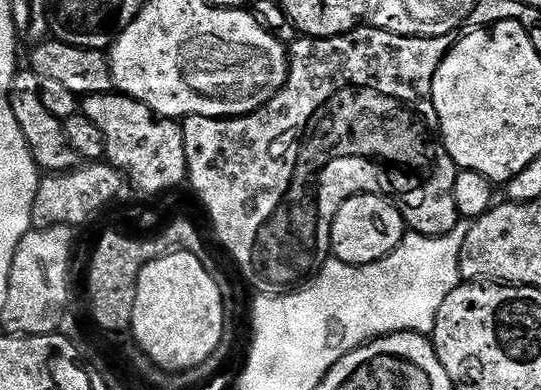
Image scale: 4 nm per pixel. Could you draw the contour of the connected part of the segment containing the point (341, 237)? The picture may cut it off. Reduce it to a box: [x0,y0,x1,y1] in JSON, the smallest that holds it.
[329,196,406,264]

